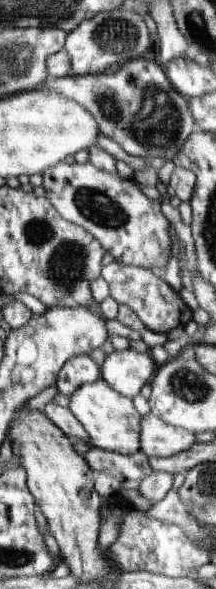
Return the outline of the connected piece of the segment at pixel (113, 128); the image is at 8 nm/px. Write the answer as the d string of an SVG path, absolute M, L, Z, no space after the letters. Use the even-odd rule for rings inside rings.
M135 59L118 67L119 71L116 71L115 67L111 71L96 75L84 74L61 76L61 78L48 75L47 80L39 86L39 89L59 93L59 95L65 95L65 97L81 103L91 111L102 134L111 138L113 142L117 142L129 156L141 156L141 158L157 165L173 160L181 152L183 144L187 142L189 134L196 127L195 119L193 119L188 106L188 98L173 88L171 81L166 77L165 68L161 68L159 64L155 64L151 60Z

